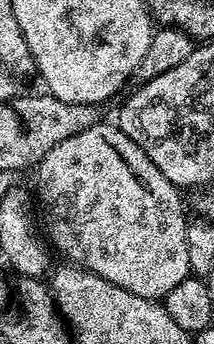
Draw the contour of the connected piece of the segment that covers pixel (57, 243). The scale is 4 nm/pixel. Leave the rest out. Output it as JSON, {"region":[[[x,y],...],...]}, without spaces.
{"region":[[[112,122],[96,123],[91,129],[83,129],[83,133],[75,133],[75,137],[67,137],[67,141],[59,141],[59,145],[55,145],[55,149],[51,149],[51,153],[47,153],[47,157],[43,157],[37,164],[35,174],[37,174],[35,199],[39,204],[39,219],[47,239],[49,234],[48,242],[56,254],[58,251],[59,254],[66,255],[69,258],[66,260],[84,267],[87,271],[94,271],[105,281],[111,281],[111,285],[119,285],[119,289],[127,289],[127,293],[135,293],[144,299],[164,300],[165,295],[171,293],[175,285],[179,285],[179,281],[190,278],[187,261],[187,229],[185,228],[187,214],[185,215],[185,207],[181,204],[182,192],[174,183],[167,181],[167,177],[163,177],[163,173],[155,169],[151,157],[147,157],[147,153],[143,153],[143,149],[135,145],[135,141],[131,141],[131,137],[123,134]]]}

